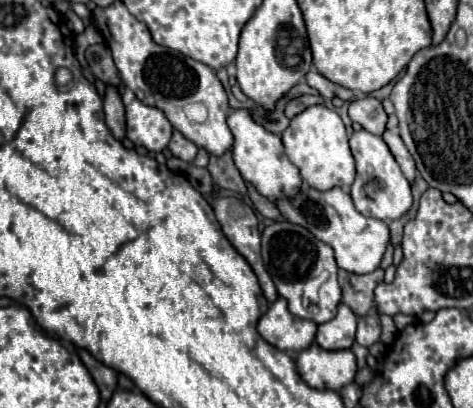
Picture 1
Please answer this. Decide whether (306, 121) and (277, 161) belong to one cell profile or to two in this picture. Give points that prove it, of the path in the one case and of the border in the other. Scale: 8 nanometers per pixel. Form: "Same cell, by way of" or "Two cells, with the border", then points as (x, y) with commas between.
Two cells, with the border (282, 137), (285, 154), (299, 169), (305, 184)

